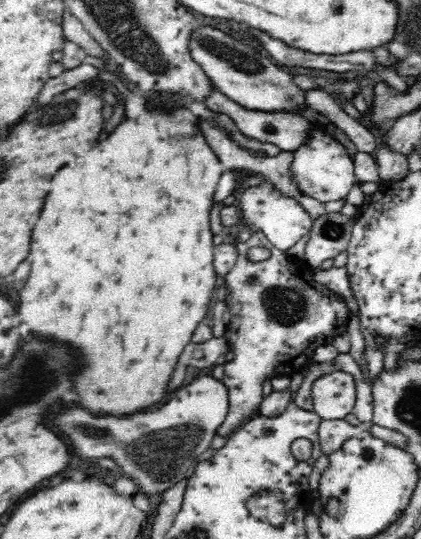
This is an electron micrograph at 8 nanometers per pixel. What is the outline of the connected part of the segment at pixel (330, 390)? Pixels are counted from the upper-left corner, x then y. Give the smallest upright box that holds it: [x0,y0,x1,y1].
[311,369,356,420]

